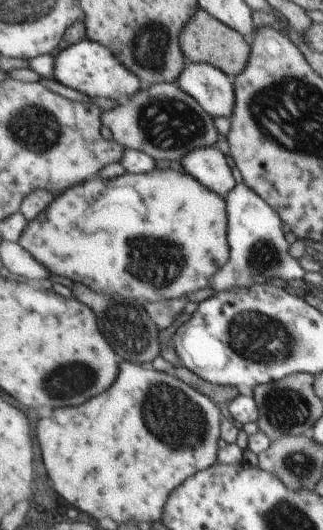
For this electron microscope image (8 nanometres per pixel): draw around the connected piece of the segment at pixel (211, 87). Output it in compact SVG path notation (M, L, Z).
M188 62L177 79L177 85L193 97L212 118L229 119L233 115L234 85L229 76L214 65Z

